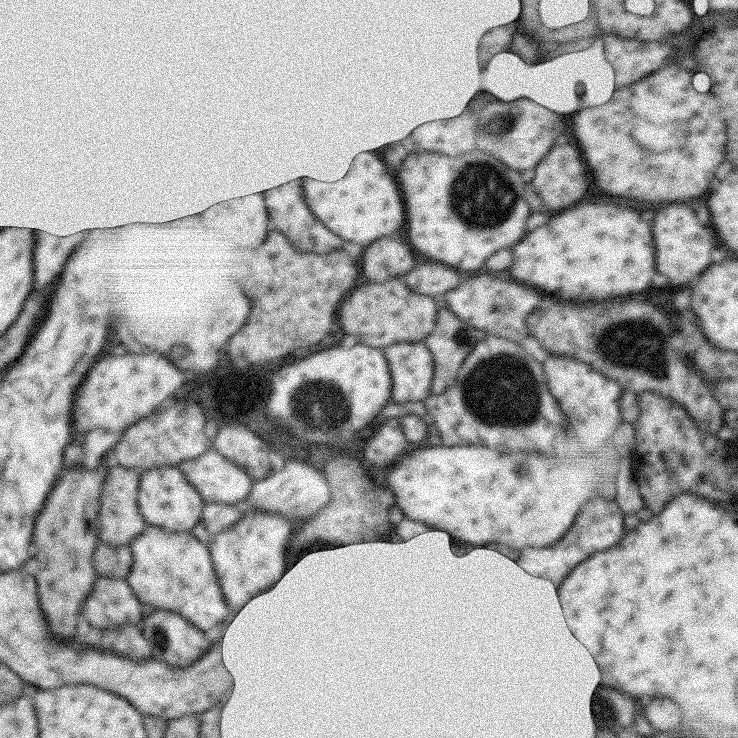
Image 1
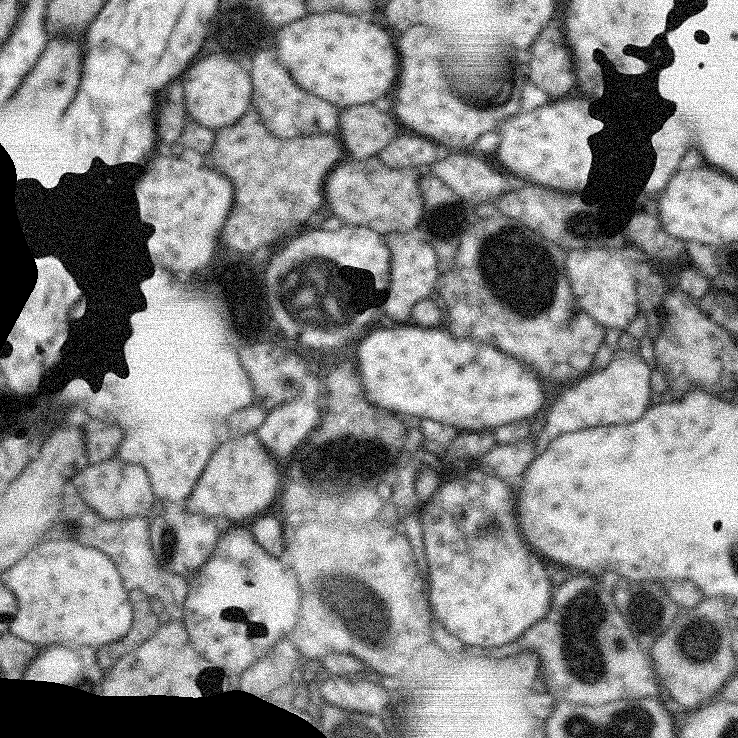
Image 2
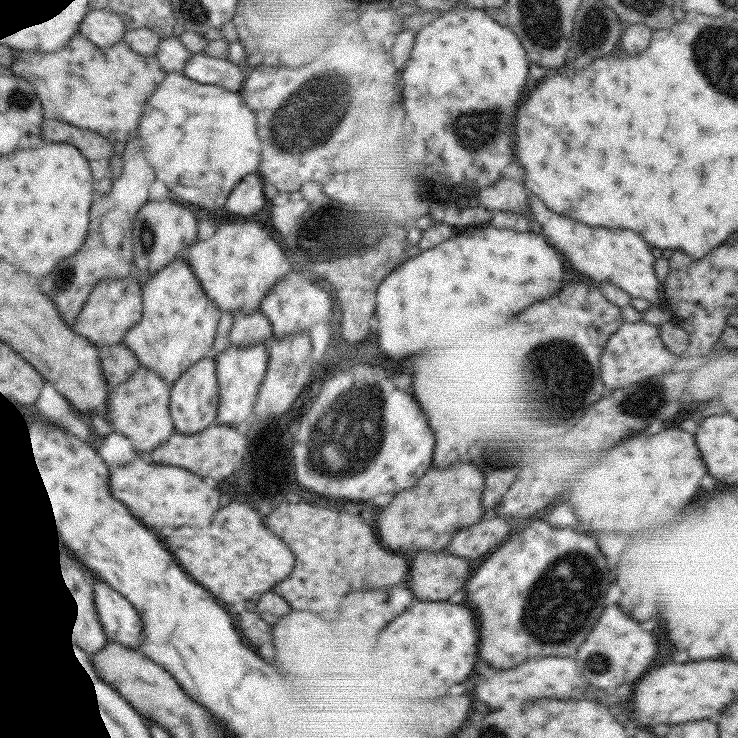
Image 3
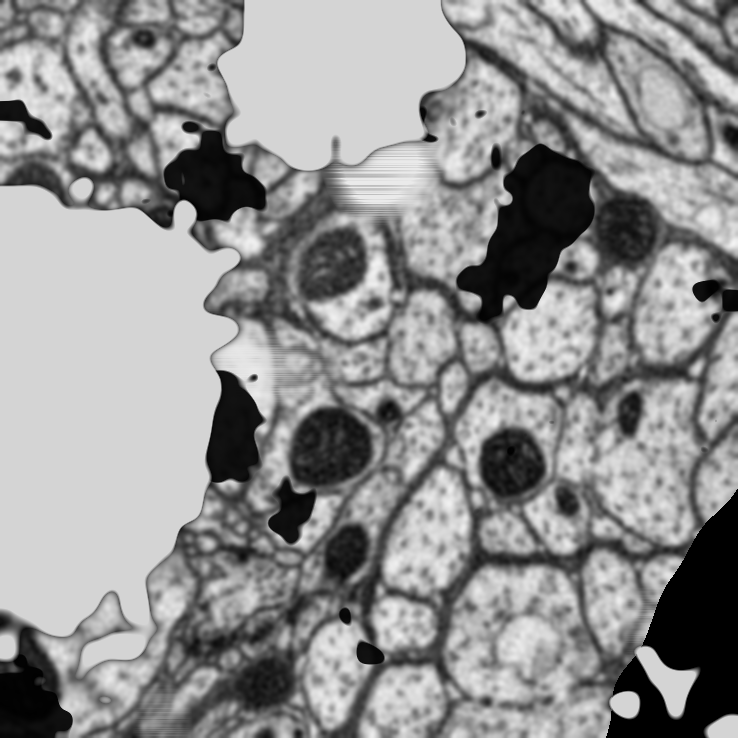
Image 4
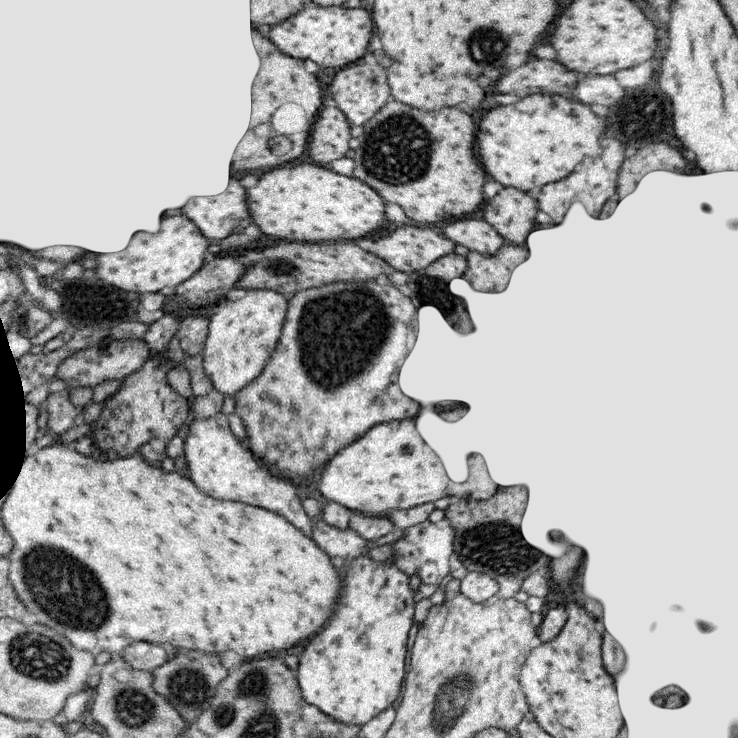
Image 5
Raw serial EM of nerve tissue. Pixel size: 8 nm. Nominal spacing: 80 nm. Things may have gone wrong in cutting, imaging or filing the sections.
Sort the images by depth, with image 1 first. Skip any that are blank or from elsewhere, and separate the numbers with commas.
1, 4, 3, 2, 5

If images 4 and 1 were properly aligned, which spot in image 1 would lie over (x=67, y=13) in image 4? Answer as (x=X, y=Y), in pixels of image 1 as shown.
(x=164, y=721)

